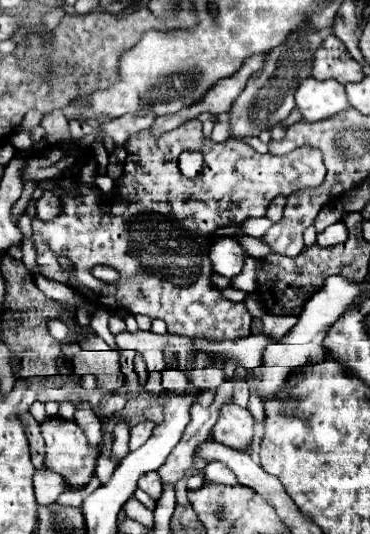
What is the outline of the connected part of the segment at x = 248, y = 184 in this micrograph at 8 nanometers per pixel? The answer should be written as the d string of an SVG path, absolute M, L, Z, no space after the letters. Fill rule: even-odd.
M191 120L171 132L161 134L159 138L153 138L149 130L143 130L125 144L129 156L125 160L125 172L117 180L115 194L111 194L107 200L107 206L103 204L103 192L95 192L93 188L87 188L85 184L79 184L79 194L63 192L61 188L55 190L55 184L51 180L39 184L39 198L45 190L59 192L61 200L61 212L55 220L43 222L35 216L35 200L31 198L27 206L27 214L31 216L33 224L33 244L37 250L37 266L39 272L55 282L67 284L73 290L77 290L83 300L87 300L91 306L101 304L103 296L115 296L117 304L125 308L131 314L145 314L149 318L161 318L167 322L169 334L181 334L189 338L203 336L207 340L235 340L241 336L251 334L251 314L241 302L231 302L221 296L221 292L211 284L209 276L213 274L211 262L209 262L209 248L213 242L213 232L227 224L241 224L247 218L253 218L253 212L249 216L249 206L259 206L259 216L265 216L267 206L277 196L291 196L299 190L317 188L325 180L325 164L321 158L321 152L311 146L303 146L291 154L285 156L273 156L271 152L259 154L249 144L241 140L225 140L225 142L213 142L207 140L201 132L201 122ZM181 152L201 152L203 154L203 170L197 178L187 178L179 170L179 156ZM67 256L73 260L75 270L67 272L61 268L59 258ZM95 264L109 264L119 272L119 280L113 284L105 284L99 278L91 274L91 268Z

